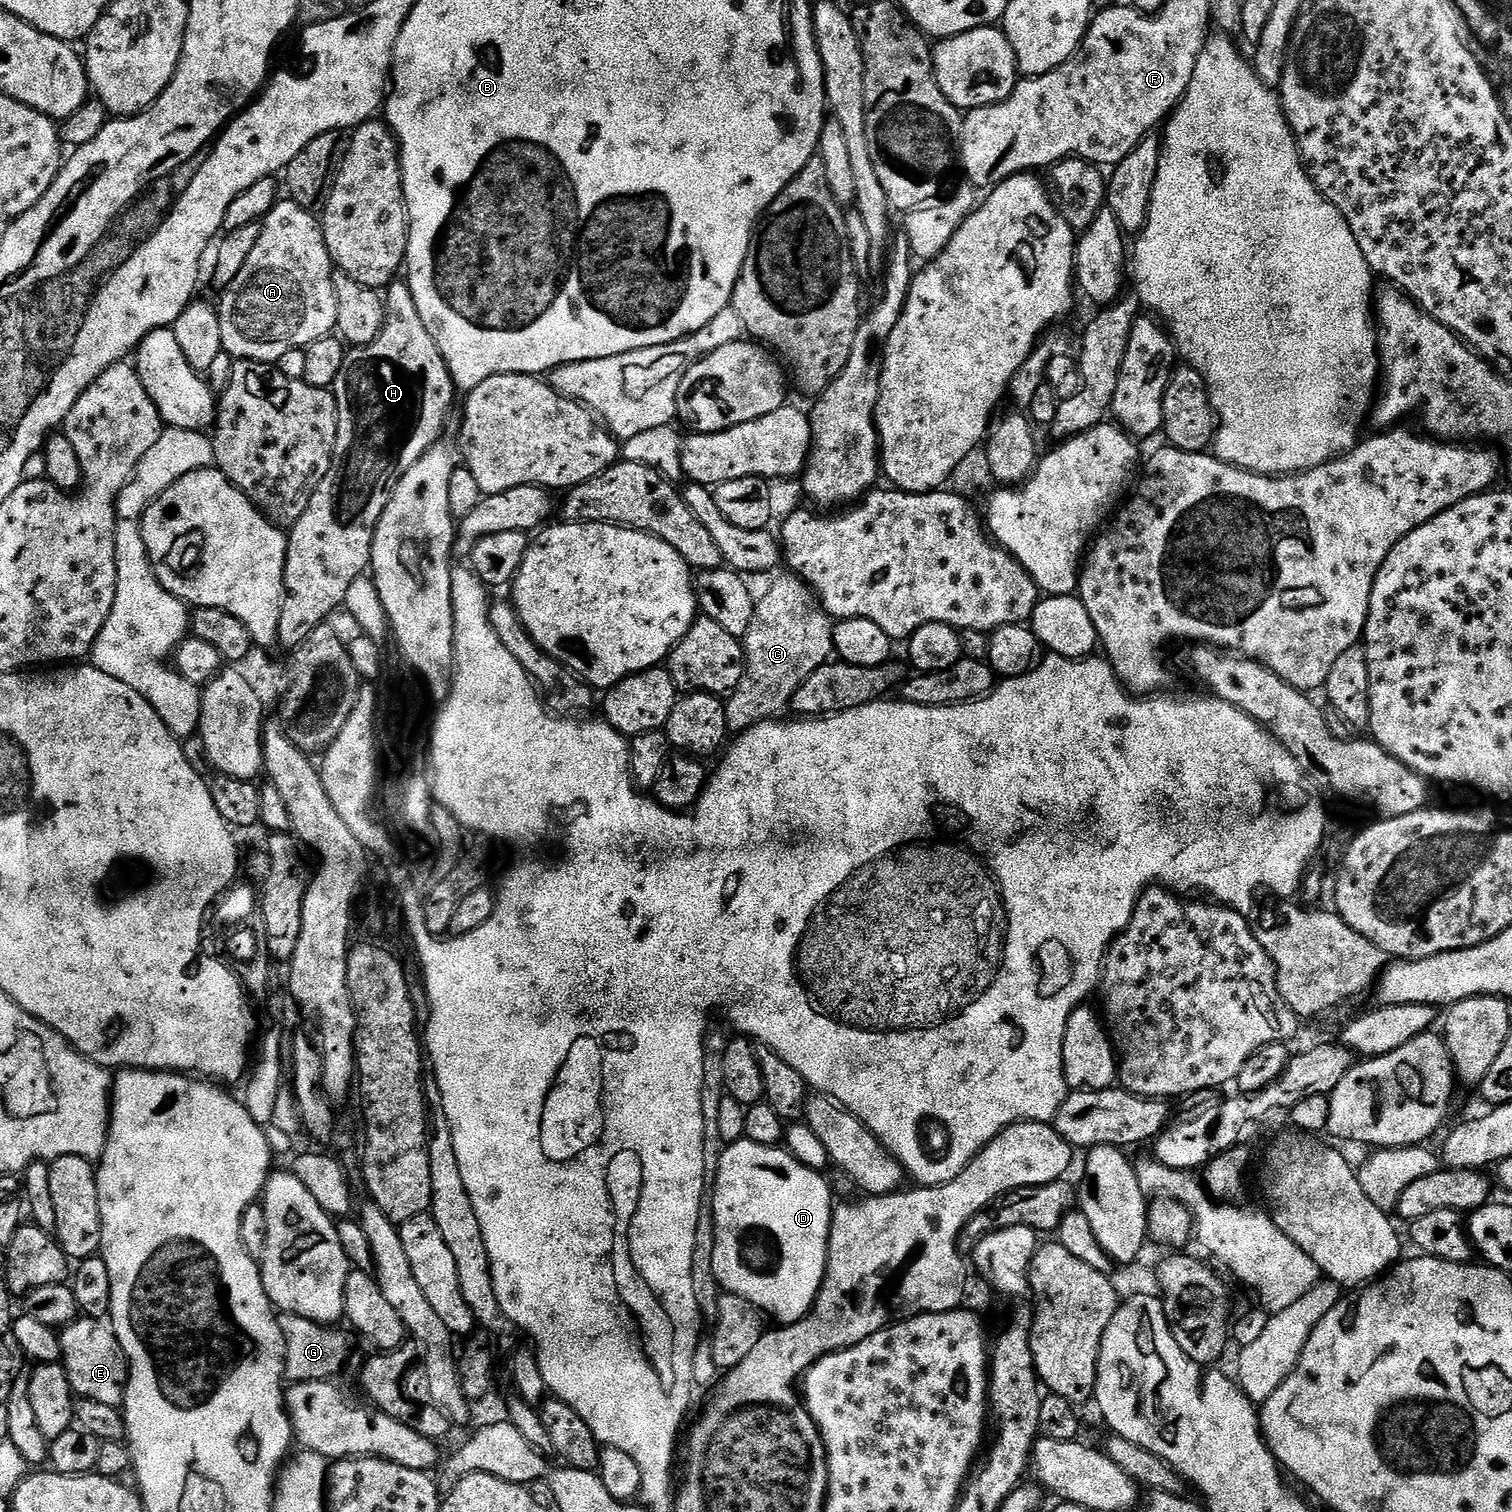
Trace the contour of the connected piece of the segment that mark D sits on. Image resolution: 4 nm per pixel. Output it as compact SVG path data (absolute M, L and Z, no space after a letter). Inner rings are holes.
M745 1138L737 1144L727 1145L723 1151L716 1164L716 1185L712 1188L712 1224L716 1227L716 1245L712 1248L712 1272L716 1275L717 1282L725 1288L725 1293L746 1298L746 1302L760 1309L765 1317L773 1316L777 1325L796 1324L815 1308L820 1289L824 1287L824 1276L828 1272L828 1235L832 1229L834 1211L832 1192L821 1173L802 1166L802 1162L795 1160L783 1147L758 1146L758 1142Z

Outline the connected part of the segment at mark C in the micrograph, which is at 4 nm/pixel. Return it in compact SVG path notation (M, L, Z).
M795 574L780 577L756 603L755 616L751 620L747 634L743 637L744 670L742 681L729 695L725 708L727 710L727 724L729 731L739 734L752 728L753 725L778 716L791 703L799 686L806 682L806 678L829 663L835 648L833 646L833 630L835 623L831 616L820 606L815 592Z

